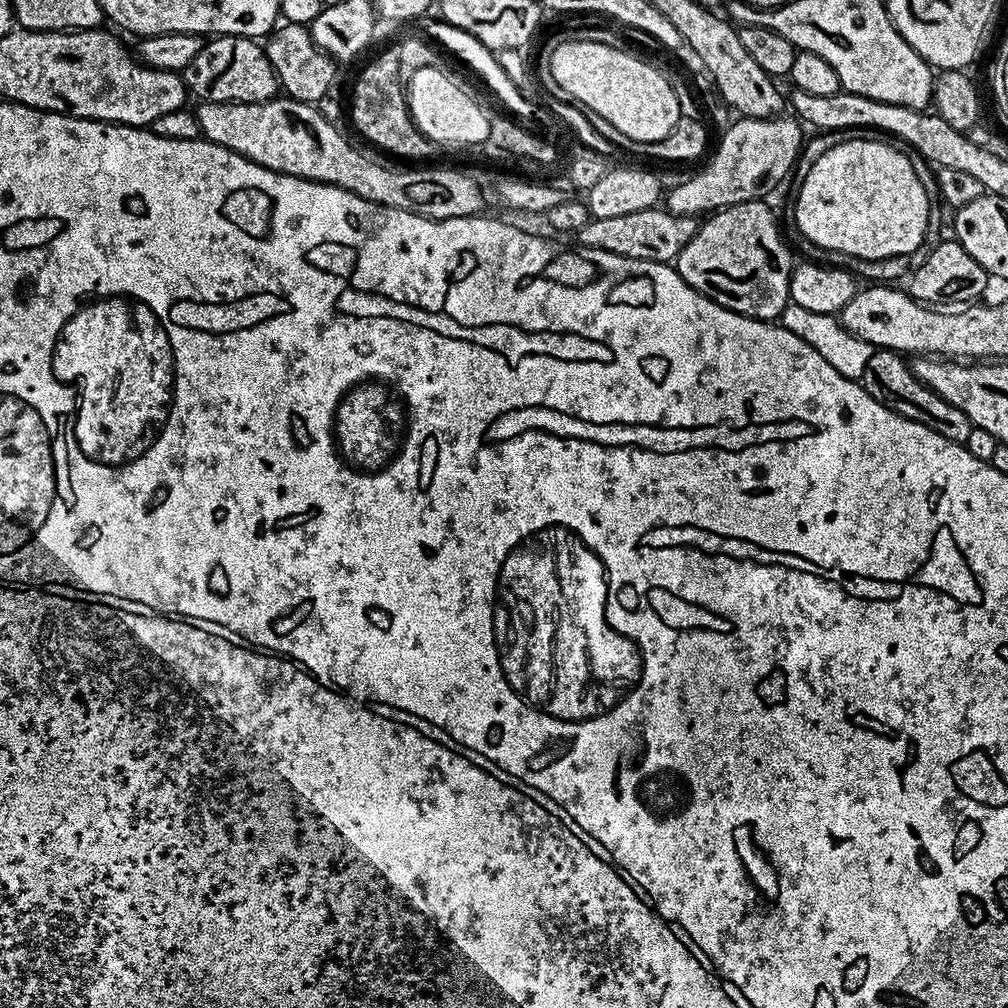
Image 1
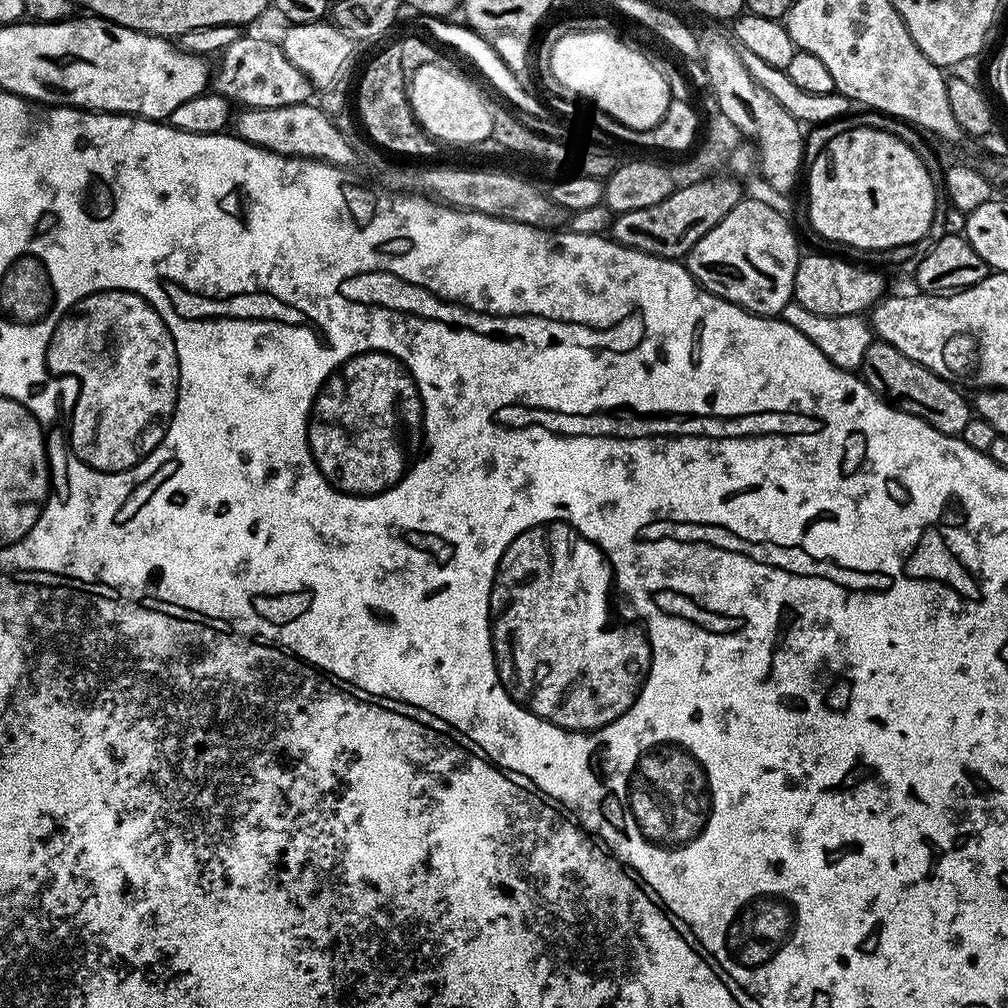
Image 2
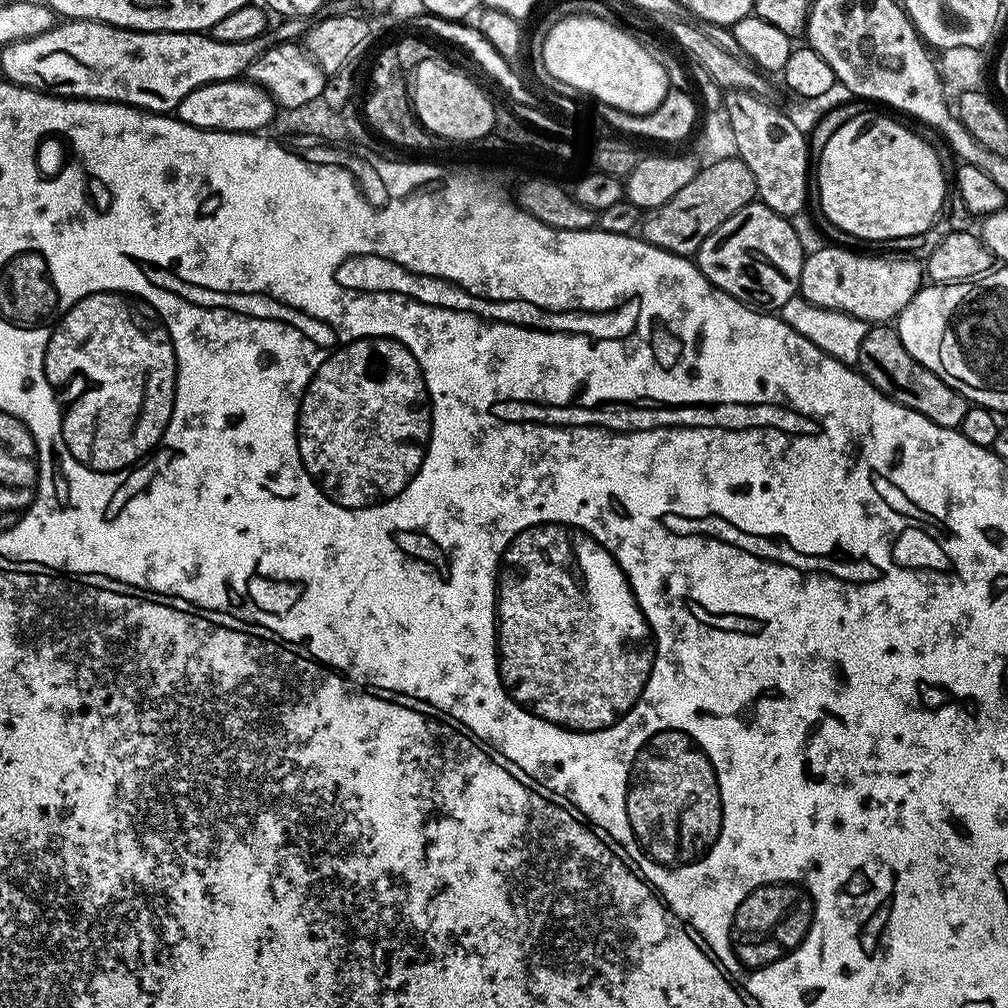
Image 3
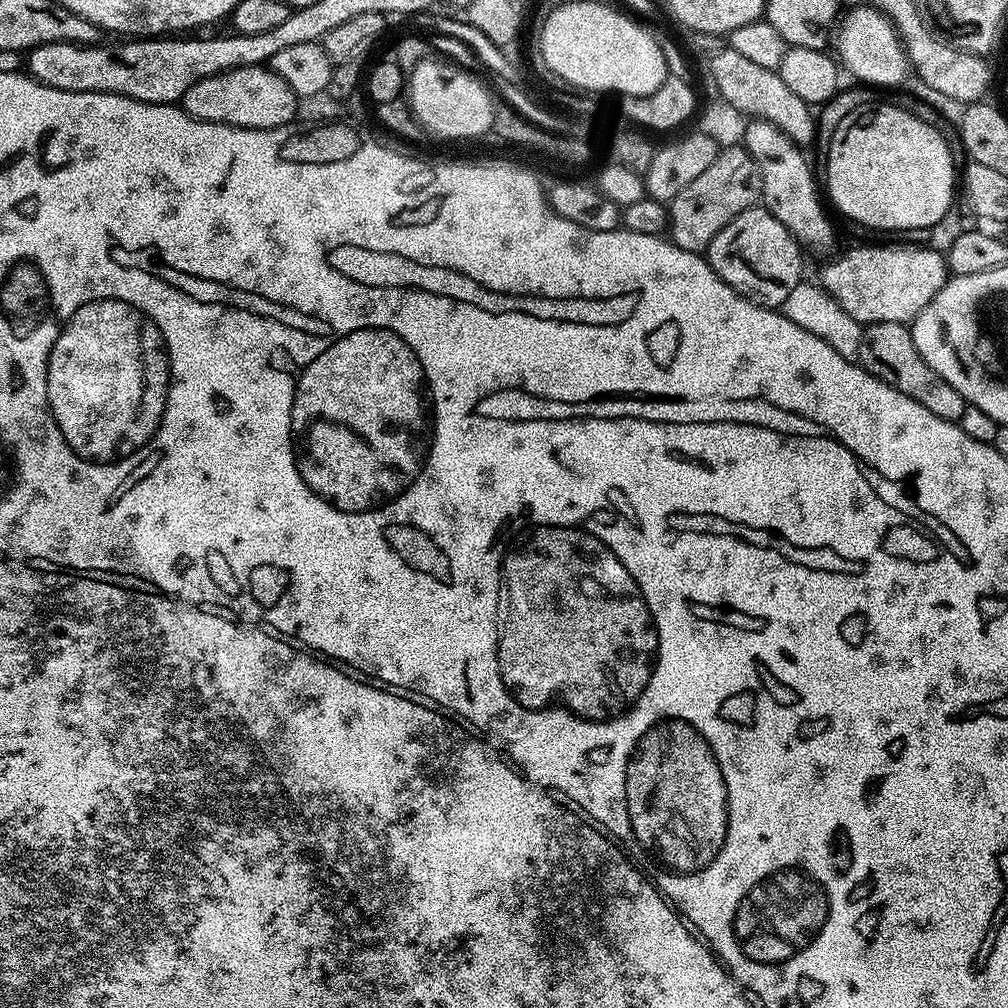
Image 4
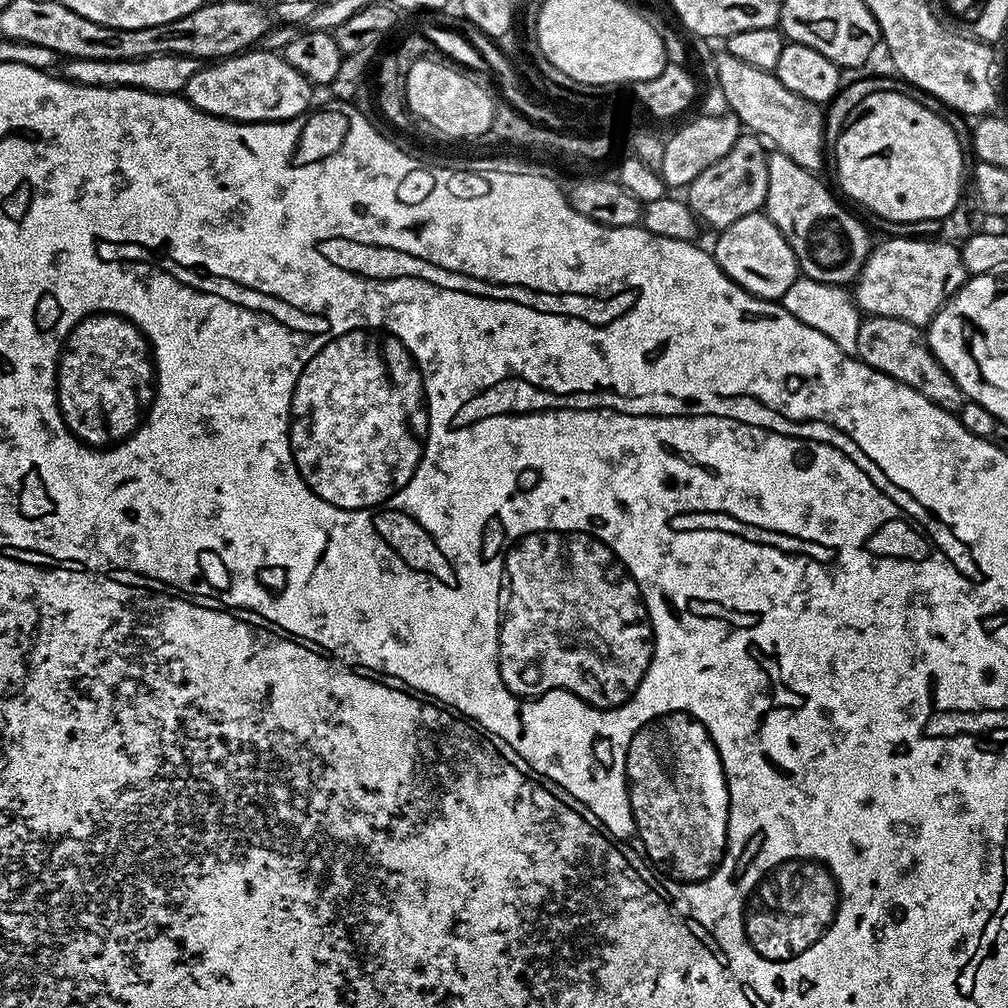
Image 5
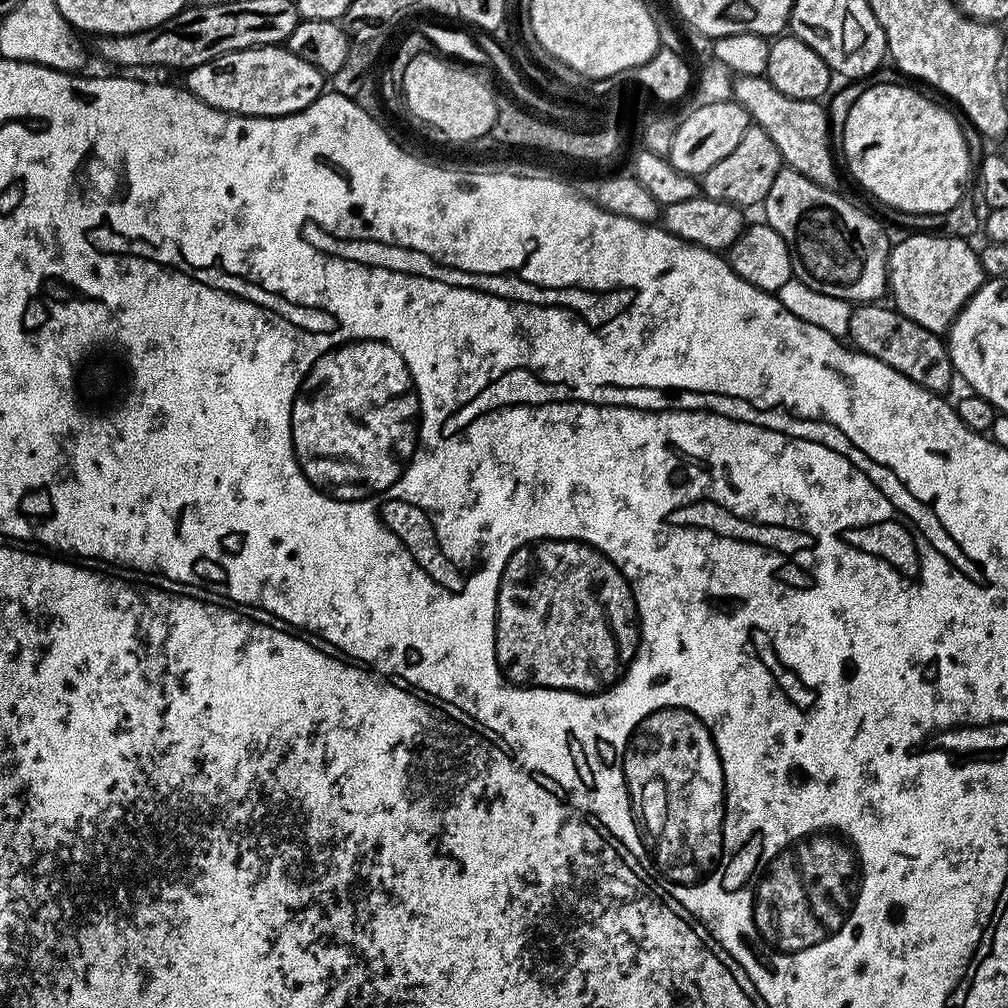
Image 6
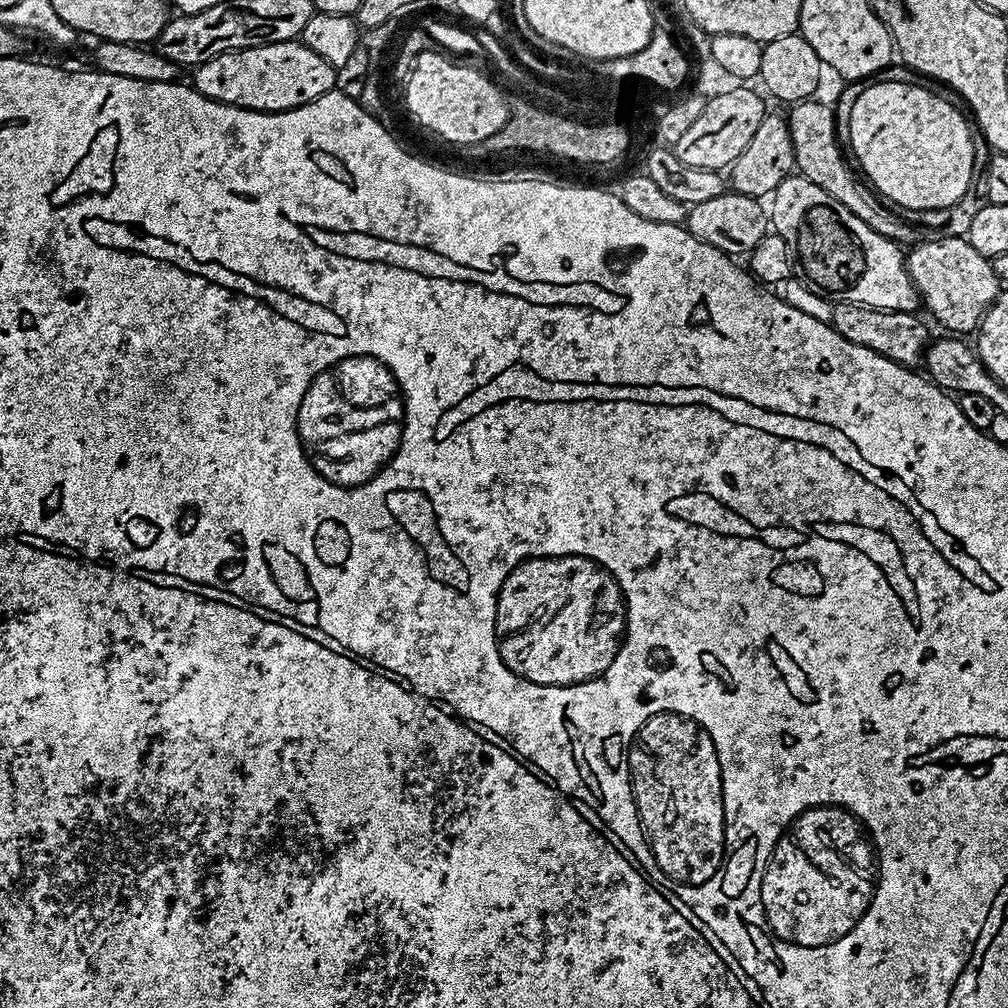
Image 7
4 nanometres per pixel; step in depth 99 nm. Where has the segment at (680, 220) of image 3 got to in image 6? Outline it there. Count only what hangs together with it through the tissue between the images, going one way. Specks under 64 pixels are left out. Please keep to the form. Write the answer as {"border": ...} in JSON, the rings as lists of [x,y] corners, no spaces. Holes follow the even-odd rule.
{"border":[[[749,123],[746,134],[722,162],[714,162],[710,170],[706,170],[702,177],[702,192],[705,197],[718,202],[732,204],[741,210],[749,210],[763,205],[766,194],[770,194],[770,186],[774,186],[774,178],[778,178],[782,161],[778,146],[774,146],[770,134],[762,130],[757,124]]]}

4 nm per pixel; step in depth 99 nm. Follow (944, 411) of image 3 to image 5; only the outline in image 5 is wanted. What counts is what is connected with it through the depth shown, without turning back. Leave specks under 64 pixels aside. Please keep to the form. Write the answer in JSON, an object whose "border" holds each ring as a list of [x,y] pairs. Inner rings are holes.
{"border":[[[865,315],[858,326],[858,350],[855,355],[866,366],[886,374],[903,384],[909,384],[918,394],[930,398],[934,406],[953,414],[959,413],[966,397],[954,378],[938,362],[930,350],[925,329],[902,318]]]}

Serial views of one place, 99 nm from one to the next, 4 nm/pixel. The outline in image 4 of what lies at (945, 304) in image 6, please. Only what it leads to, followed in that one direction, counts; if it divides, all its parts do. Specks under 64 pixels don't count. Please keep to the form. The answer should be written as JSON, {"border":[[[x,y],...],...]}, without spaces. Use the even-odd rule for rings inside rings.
{"border":[[[872,244],[869,248],[852,248],[841,256],[835,256],[833,255],[833,260],[821,270],[819,287],[861,326],[878,322],[902,324],[915,320],[950,276],[945,257],[941,253],[939,256],[932,248],[907,248],[904,244]]]}

